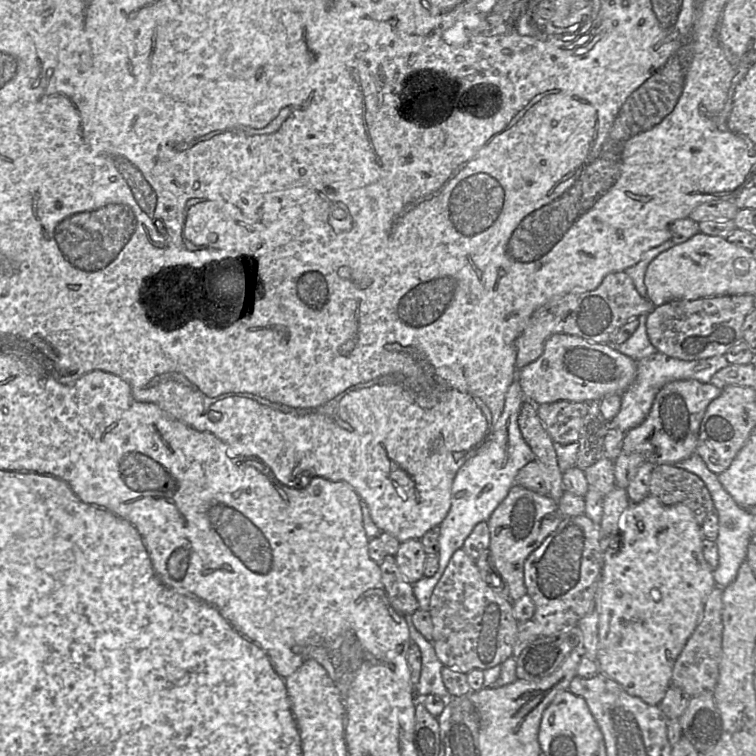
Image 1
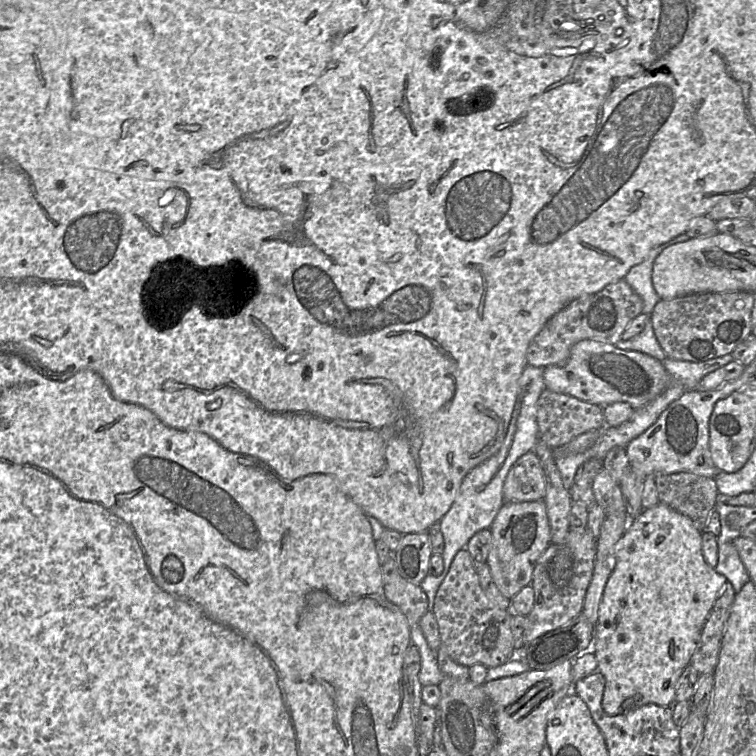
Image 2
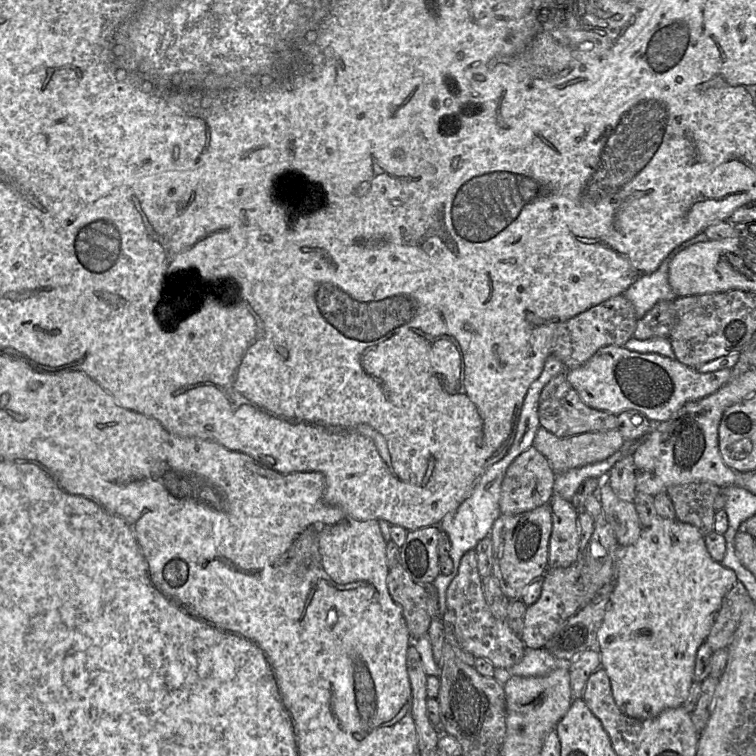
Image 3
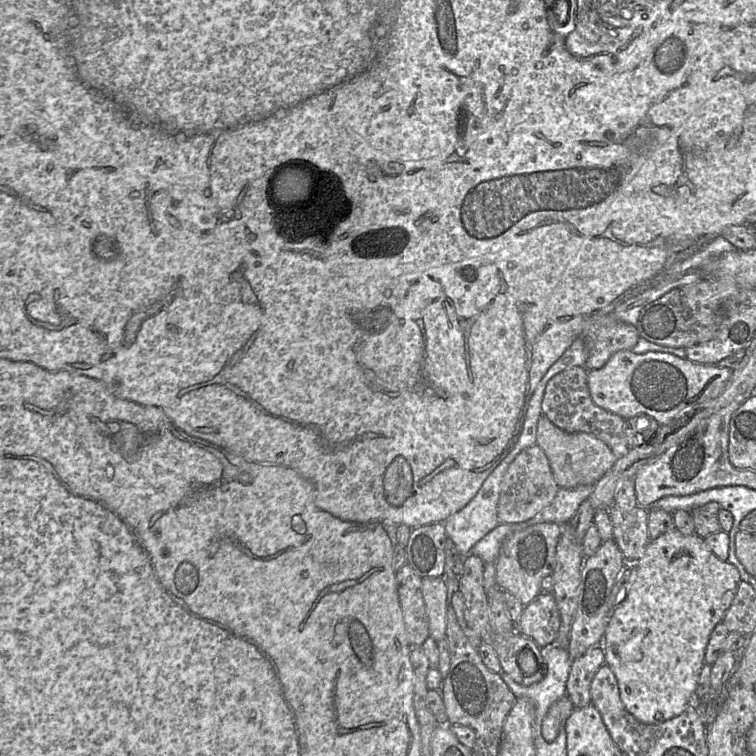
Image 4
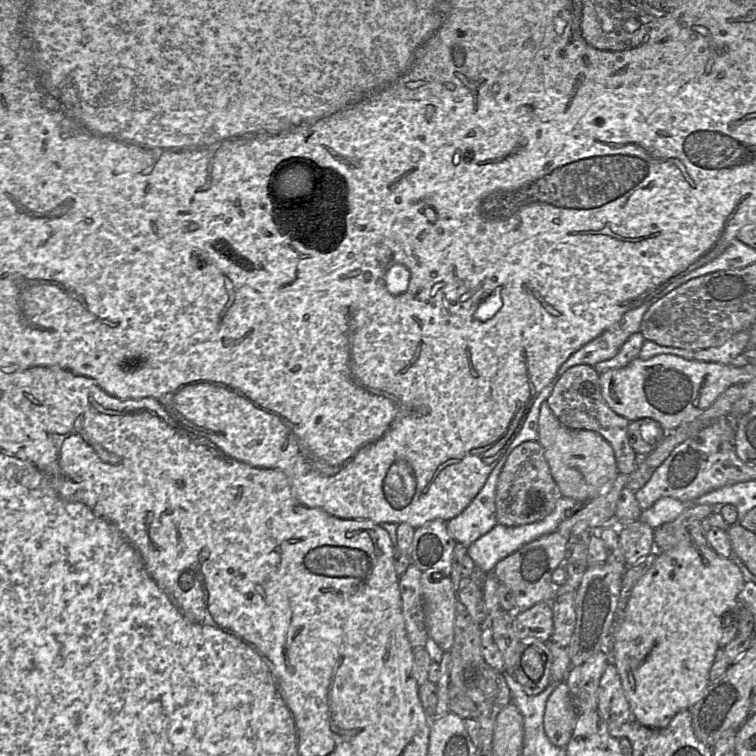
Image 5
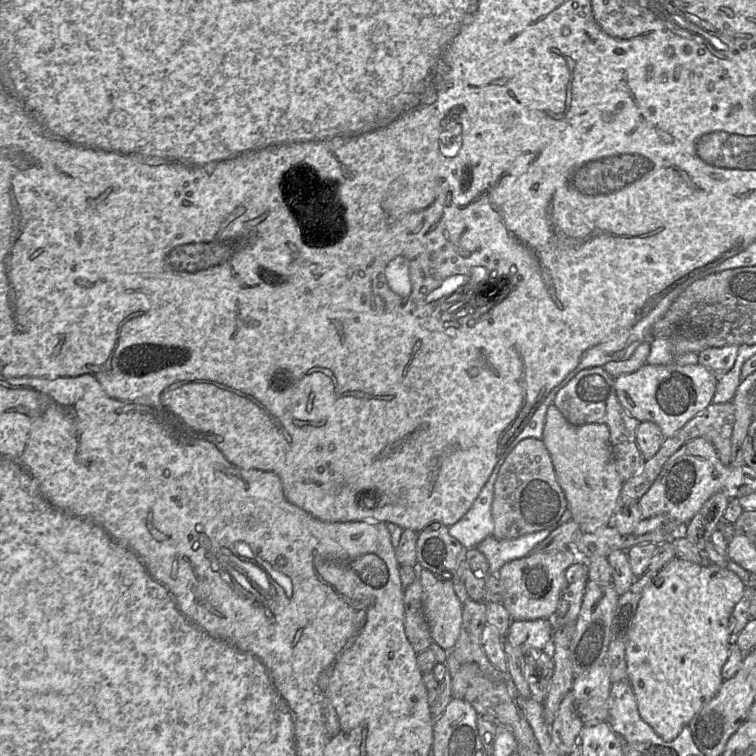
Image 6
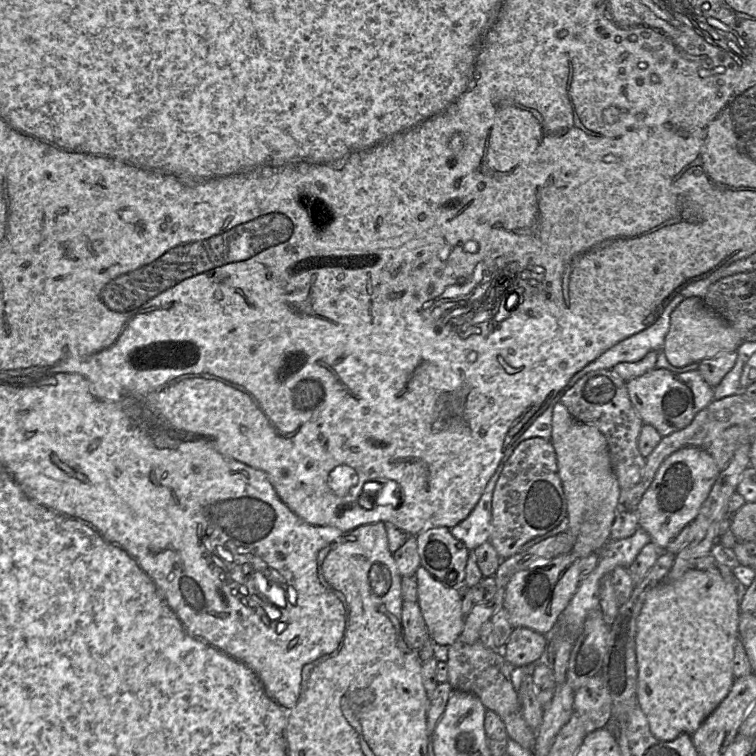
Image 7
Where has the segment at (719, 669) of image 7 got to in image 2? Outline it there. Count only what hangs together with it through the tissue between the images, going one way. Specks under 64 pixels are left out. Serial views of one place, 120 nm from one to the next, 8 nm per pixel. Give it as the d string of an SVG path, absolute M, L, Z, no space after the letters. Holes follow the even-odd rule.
M660 502L630 520L615 546L615 566L604 588L590 648L597 659L598 671L606 681L603 710L611 716L626 714L647 704L673 707L678 679L689 665L718 593L727 582L725 576L705 562L702 532L685 515Z

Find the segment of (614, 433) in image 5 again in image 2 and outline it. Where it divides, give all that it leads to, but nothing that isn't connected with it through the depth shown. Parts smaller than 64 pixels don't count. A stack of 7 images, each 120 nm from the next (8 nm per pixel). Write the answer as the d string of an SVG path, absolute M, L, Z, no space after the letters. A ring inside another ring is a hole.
M545 388L537 402L537 424L539 438L552 449L559 448L575 437L590 430L602 430L606 424L603 408L568 394L553 392Z

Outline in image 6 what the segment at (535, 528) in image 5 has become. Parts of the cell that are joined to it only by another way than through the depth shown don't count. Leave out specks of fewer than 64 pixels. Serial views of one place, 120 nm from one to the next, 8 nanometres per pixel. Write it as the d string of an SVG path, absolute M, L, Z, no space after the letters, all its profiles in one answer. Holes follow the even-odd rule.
M566 509L555 525L544 530L509 540L500 540L491 535L480 542L477 549L486 557L489 563L489 573L498 574L504 564L532 553L537 545L547 538L558 525L563 525L571 519L572 513Z

